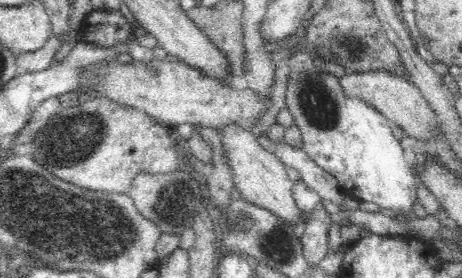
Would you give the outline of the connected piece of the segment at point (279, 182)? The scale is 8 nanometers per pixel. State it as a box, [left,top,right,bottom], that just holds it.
[218,124,308,226]

